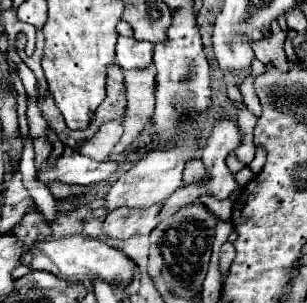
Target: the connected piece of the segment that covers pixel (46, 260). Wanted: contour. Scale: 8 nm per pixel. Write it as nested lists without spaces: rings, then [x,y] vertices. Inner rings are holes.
[[[63,236],[63,238],[43,238],[37,240],[31,248],[27,248],[21,258],[19,264],[29,266],[31,270],[47,270],[55,276],[61,276],[63,280],[93,280],[93,278],[103,278],[107,282],[117,282],[119,286],[129,286],[135,274],[135,266],[133,260],[113,248],[103,244],[97,238],[89,238],[89,236]]]

